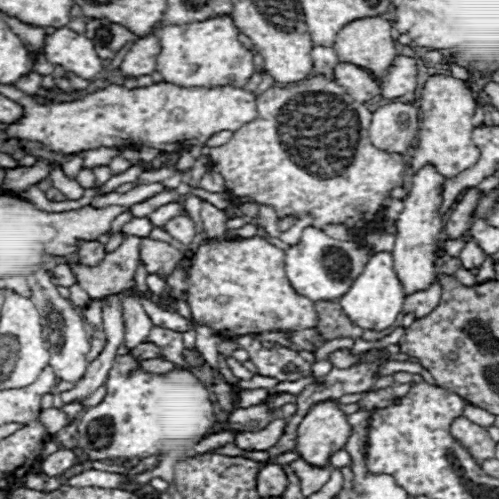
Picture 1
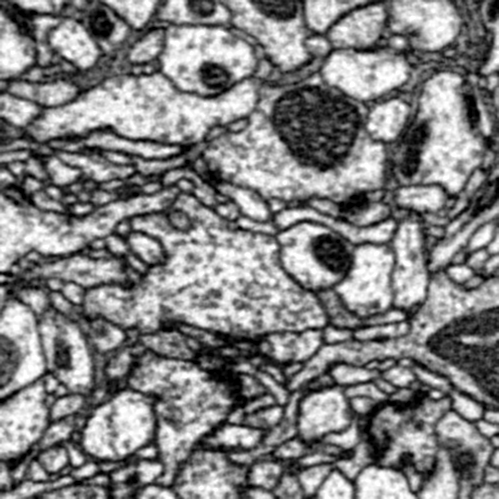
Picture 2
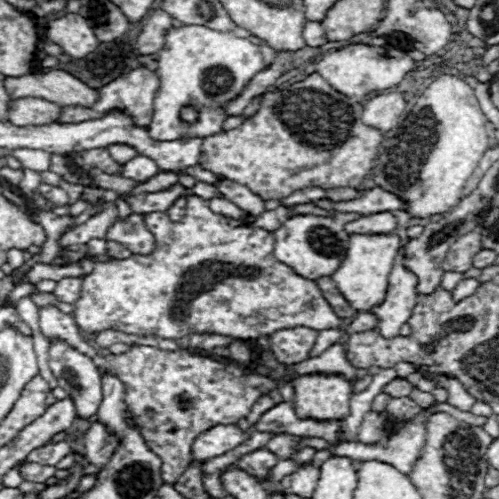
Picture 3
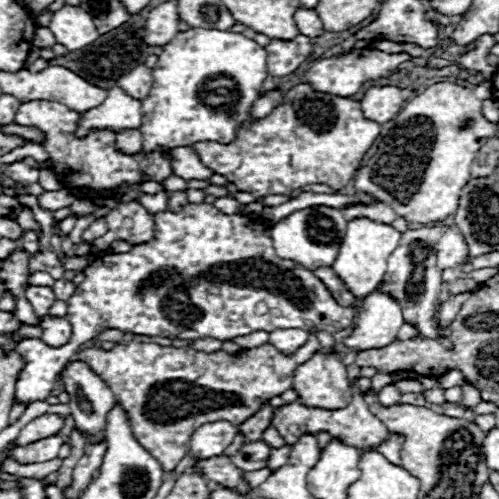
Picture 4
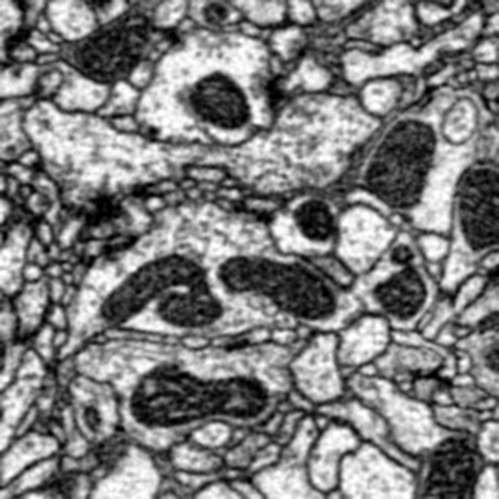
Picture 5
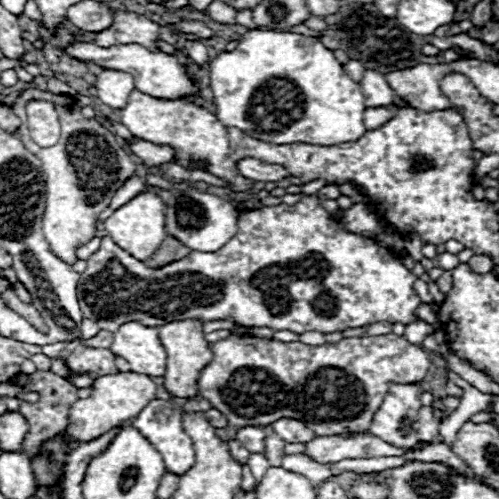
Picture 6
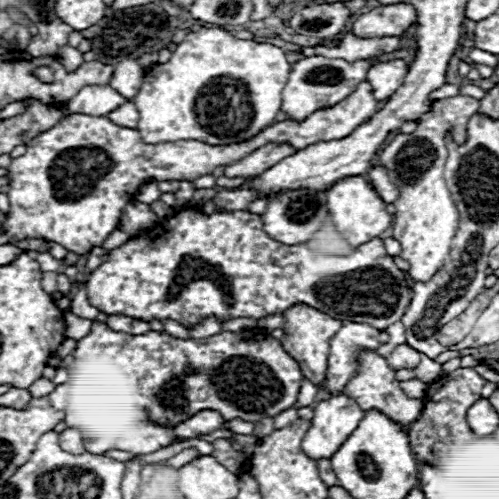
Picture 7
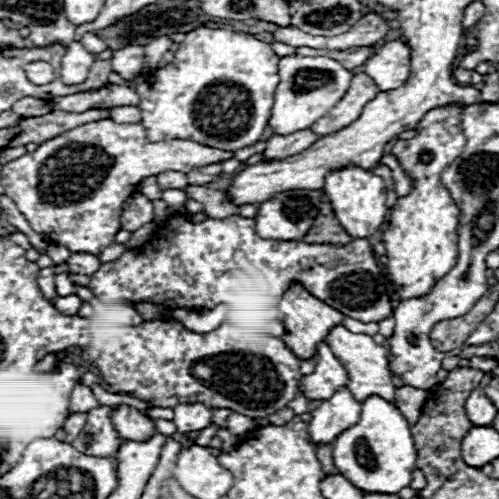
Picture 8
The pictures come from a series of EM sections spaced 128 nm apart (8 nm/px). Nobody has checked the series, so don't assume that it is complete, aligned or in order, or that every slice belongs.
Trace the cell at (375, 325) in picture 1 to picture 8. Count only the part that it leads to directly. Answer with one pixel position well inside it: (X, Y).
(358, 197)

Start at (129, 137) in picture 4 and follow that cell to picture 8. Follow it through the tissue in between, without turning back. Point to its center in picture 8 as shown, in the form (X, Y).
(130, 115)

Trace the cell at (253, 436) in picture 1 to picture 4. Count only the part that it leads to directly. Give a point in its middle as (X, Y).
(211, 440)

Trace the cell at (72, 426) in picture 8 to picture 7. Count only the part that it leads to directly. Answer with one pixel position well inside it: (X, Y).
(72, 440)

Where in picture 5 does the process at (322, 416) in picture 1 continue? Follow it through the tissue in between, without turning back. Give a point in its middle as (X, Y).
(318, 376)

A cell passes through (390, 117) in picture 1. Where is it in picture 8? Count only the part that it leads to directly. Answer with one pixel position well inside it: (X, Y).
(390, 66)

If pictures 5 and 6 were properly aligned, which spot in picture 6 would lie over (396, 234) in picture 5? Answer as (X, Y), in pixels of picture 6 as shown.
(102, 234)

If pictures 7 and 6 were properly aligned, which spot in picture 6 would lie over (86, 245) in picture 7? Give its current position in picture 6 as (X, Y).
(412, 245)

